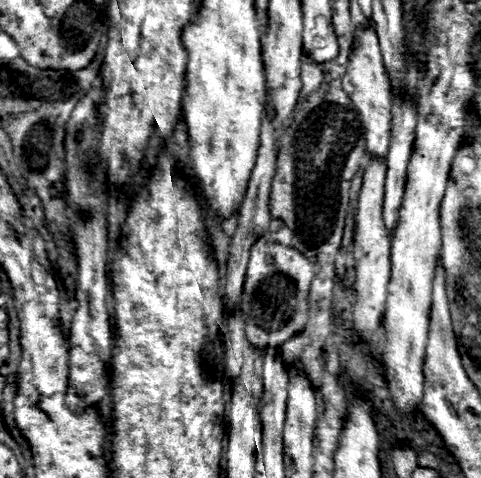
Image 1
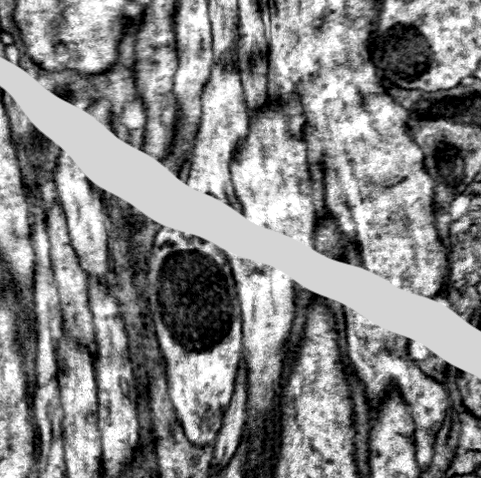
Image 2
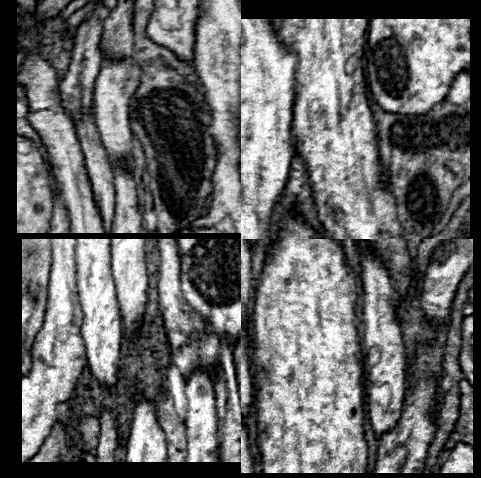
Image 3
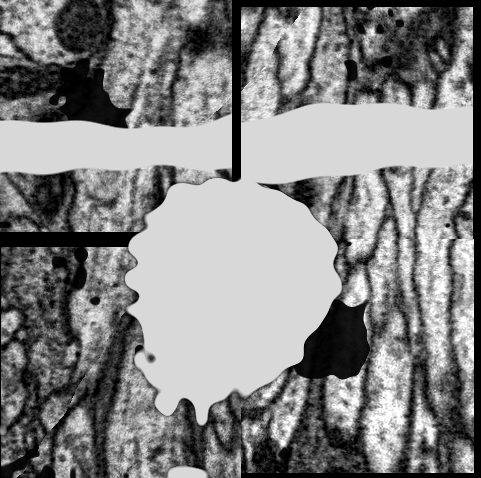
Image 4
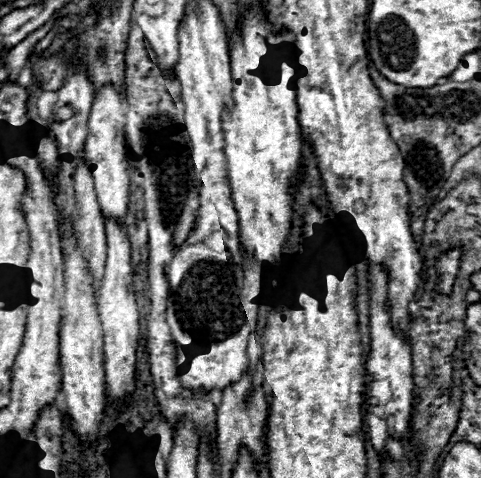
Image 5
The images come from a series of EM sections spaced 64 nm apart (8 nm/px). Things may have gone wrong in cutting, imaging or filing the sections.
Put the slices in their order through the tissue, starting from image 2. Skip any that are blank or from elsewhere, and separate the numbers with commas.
2, 4, 5, 3, 1

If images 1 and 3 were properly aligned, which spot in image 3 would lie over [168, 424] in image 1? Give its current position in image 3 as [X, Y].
[317, 426]

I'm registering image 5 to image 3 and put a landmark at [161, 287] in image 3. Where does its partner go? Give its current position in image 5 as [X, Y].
[151, 322]

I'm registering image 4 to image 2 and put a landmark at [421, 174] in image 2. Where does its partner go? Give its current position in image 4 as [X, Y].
[77, 200]

